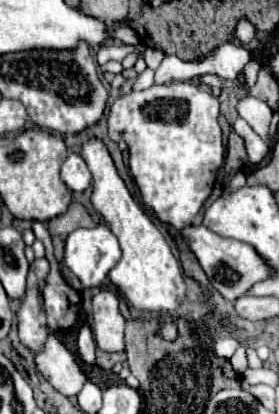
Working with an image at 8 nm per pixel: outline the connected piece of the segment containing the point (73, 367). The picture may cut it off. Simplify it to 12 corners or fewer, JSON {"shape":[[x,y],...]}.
{"shape":[[55,336],[35,364],[65,396],[87,382],[75,354]]}

